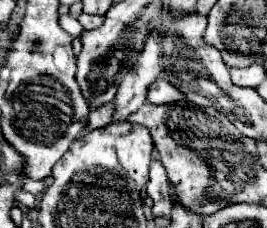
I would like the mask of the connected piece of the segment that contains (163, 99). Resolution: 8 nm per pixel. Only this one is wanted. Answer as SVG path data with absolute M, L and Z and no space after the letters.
M159 78L157 82L153 82L149 88L149 96L147 96L147 100L153 104L173 104L183 98L185 96L173 84L169 84L167 78Z

